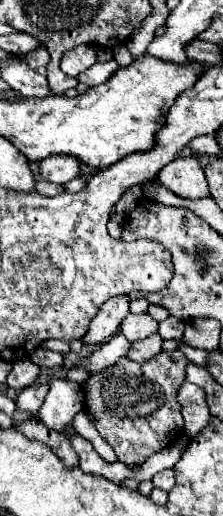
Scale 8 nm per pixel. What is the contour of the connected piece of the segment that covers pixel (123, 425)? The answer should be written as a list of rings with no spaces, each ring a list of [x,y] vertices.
[[[162,350],[152,360],[142,362],[142,364],[120,358],[114,366],[110,366],[98,374],[92,374],[86,380],[86,384],[84,384],[86,412],[94,416],[96,430],[112,446],[118,462],[126,464],[128,468],[132,468],[134,464],[144,464],[152,454],[170,446],[172,440],[182,432],[184,420],[182,420],[182,408],[176,400],[176,394],[178,394],[178,388],[182,386],[182,382],[186,380],[186,366],[188,366],[188,358],[180,350],[174,350],[174,352]]]

